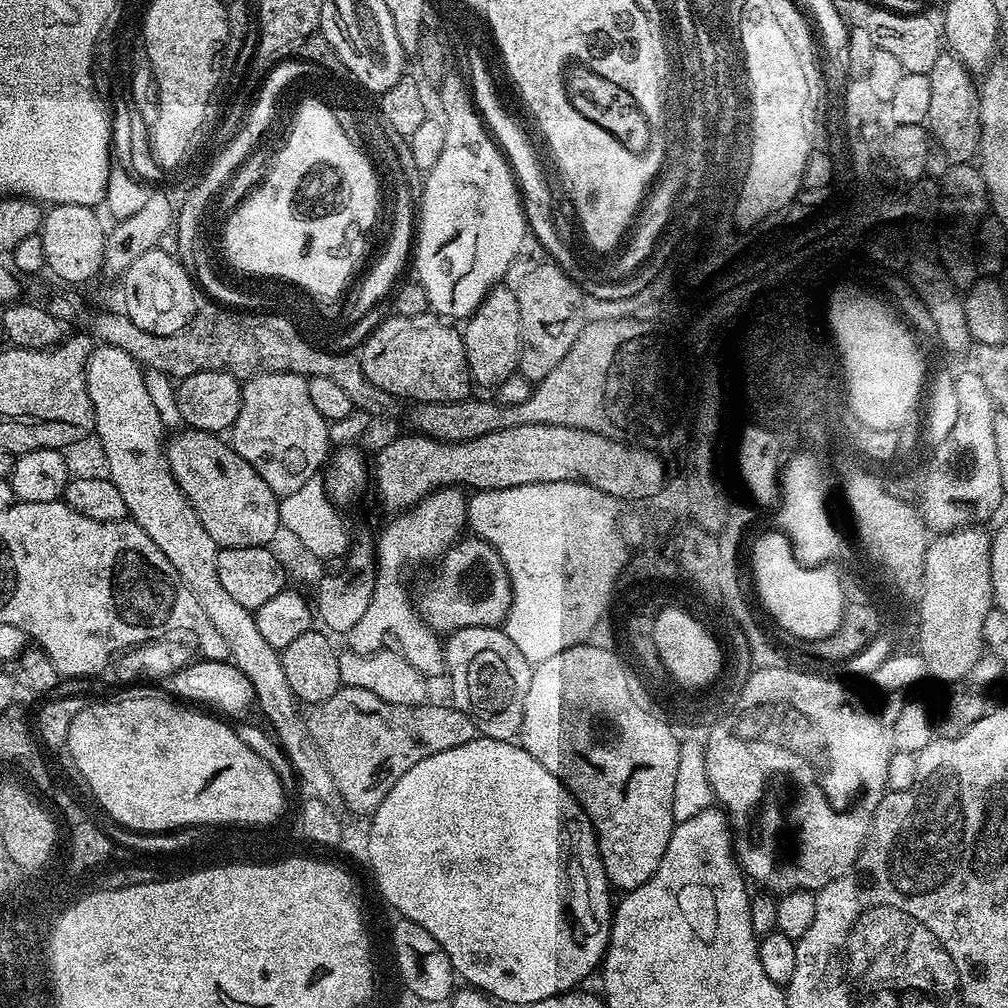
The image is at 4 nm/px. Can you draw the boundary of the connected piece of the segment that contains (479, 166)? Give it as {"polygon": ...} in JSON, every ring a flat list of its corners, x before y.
{"polygon":[[449,71,438,87,446,143,438,162,423,177,424,193,418,196,418,231,414,236,415,279,426,292,428,307,435,315,460,322,475,312,491,288,497,287,520,252,526,234,521,189,495,139,476,111,470,84,463,75]]}

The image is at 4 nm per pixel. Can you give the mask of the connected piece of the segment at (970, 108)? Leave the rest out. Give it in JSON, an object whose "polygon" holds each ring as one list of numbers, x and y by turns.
{"polygon":[[944,50,927,74,930,78,930,106,926,127,931,139,953,161,971,161,977,155,982,134,980,89,977,81,972,81,973,73,959,57,951,51]]}

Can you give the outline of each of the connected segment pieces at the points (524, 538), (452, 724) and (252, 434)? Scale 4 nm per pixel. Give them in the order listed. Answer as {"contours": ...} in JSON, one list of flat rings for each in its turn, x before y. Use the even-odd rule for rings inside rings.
{"contours":[[[567,480,485,488,469,495,467,501,467,527,472,527,476,531,473,533,496,551,512,583,512,605,502,625,510,642,522,650,533,666,554,658,554,654,562,654,570,646,585,643,596,626,601,604,626,568,626,552,616,522,621,505,616,497,579,480]],[[341,686,334,694,330,694,330,698,326,698,321,704,313,704,303,713,304,726,308,731,308,739,320,752,322,759,322,767,324,767,331,780,331,787,336,788,336,792,340,795,340,800,352,812,367,817,375,812,376,808,382,802,382,798,386,798,386,794,394,786,394,782,398,782,398,778,402,778,402,774,406,774,406,770,410,770,410,766,418,766,418,762,422,762,422,758,430,758,430,754,442,754,442,750,454,750,454,746,466,746,466,742,477,739,478,733,474,722,470,722,470,718,466,714,462,714,462,710,453,708,451,703,432,704,433,702,425,702,415,704,414,706,398,706,397,704,387,704,382,702,382,698,378,698,378,694,370,694,370,690,362,690,361,688,350,688]],[[262,372,243,381,238,418,230,429,232,449,274,490,277,497,294,494,325,467,328,452,329,421,314,410,307,379,289,372]]]}

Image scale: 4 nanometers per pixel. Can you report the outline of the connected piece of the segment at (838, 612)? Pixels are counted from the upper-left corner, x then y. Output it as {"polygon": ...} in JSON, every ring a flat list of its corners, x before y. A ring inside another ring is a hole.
{"polygon":[[769,536,769,539,761,541,761,544,758,545,758,556,758,574,762,581,763,600,766,602,764,609,773,621,776,619,781,624,779,627,785,633,788,631,790,635,797,636,800,640,819,642,827,640,828,636,839,631,844,622,844,609,846,607,843,588,840,585,842,577,840,572,831,572,831,567,828,566,799,564,796,555,792,552,792,543,789,540,781,540,780,536]]}

